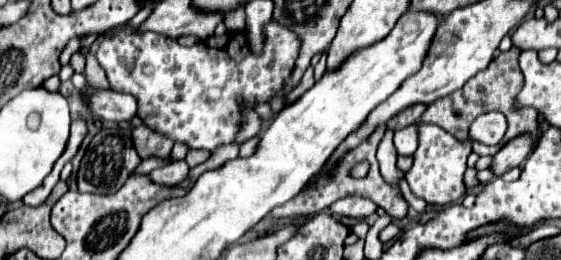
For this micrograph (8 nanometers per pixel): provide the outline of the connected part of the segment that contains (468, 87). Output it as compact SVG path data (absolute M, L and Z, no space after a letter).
M512 47L510 51L500 53L498 57L494 57L492 63L484 71L476 73L462 89L458 89L458 91L454 91L450 95L430 103L426 107L426 111L424 111L424 115L422 115L422 121L438 125L438 127L446 129L450 135L454 135L460 141L464 141L464 139L468 139L470 125L478 115L494 111L494 109L502 111L506 115L506 119L508 119L506 137L502 137L502 141L498 145L474 143L472 149L478 155L494 155L494 153L498 153L498 149L502 149L502 145L506 145L512 137L516 137L516 135L520 135L524 131L530 131L532 135L536 135L536 129L538 129L538 113L536 113L536 109L532 109L532 107L516 107L514 105L518 93L522 91L522 81L524 81L522 69L518 69L518 53L520 53L520 49Z

